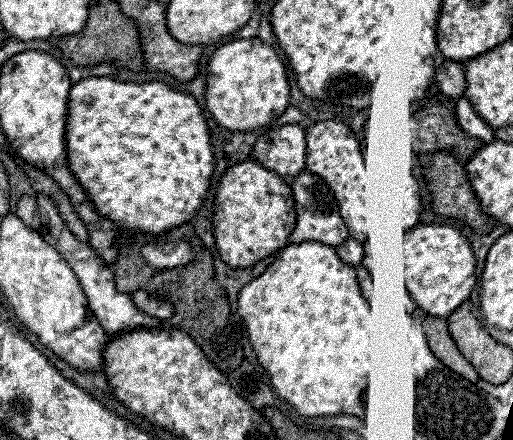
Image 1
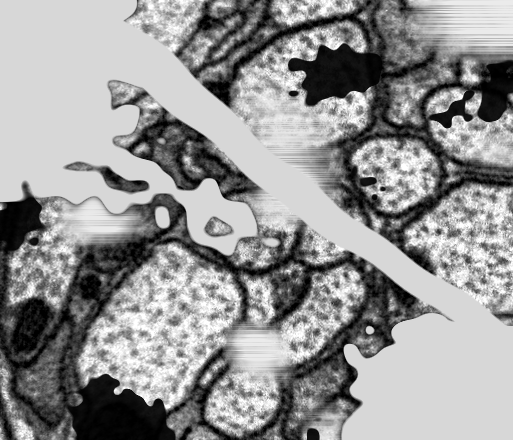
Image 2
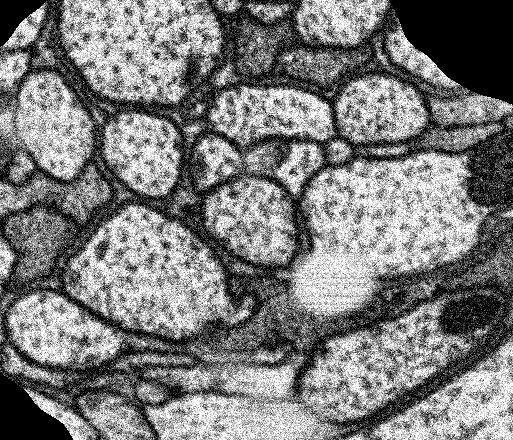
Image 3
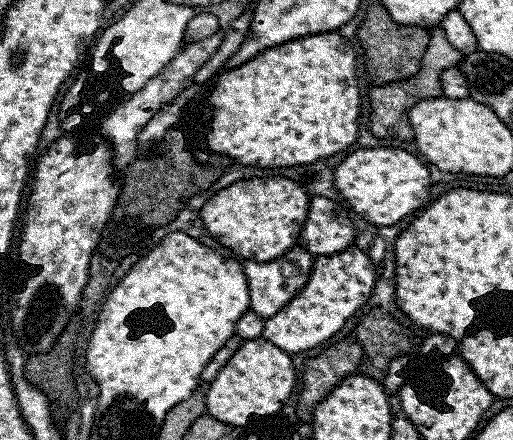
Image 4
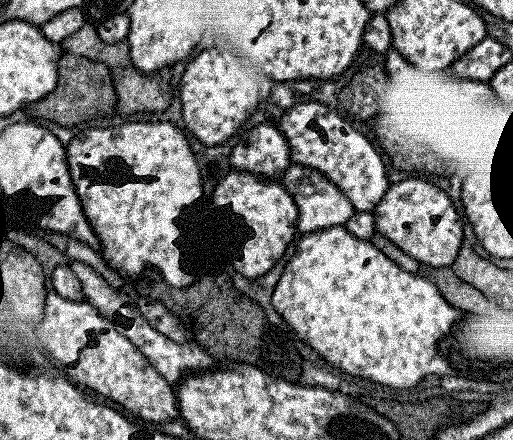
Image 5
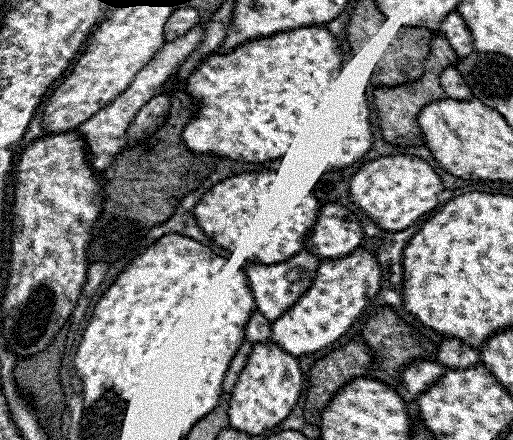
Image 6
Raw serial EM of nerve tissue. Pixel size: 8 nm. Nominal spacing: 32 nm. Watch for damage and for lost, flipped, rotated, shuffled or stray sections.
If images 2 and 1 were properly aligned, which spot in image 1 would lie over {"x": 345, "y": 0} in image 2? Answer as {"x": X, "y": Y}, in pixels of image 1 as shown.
{"x": 52, "y": 89}

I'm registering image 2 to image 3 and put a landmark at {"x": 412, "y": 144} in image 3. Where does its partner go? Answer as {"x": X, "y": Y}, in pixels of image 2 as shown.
{"x": 200, "y": 392}

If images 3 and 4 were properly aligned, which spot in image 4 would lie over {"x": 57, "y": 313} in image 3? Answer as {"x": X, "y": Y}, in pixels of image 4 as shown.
{"x": 325, "y": 11}

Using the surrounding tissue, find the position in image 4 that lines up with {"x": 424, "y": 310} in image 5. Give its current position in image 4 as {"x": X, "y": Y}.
{"x": 162, "y": 385}

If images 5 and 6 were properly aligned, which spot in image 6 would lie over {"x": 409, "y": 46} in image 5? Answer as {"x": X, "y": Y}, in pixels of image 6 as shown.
{"x": 449, "y": 389}

